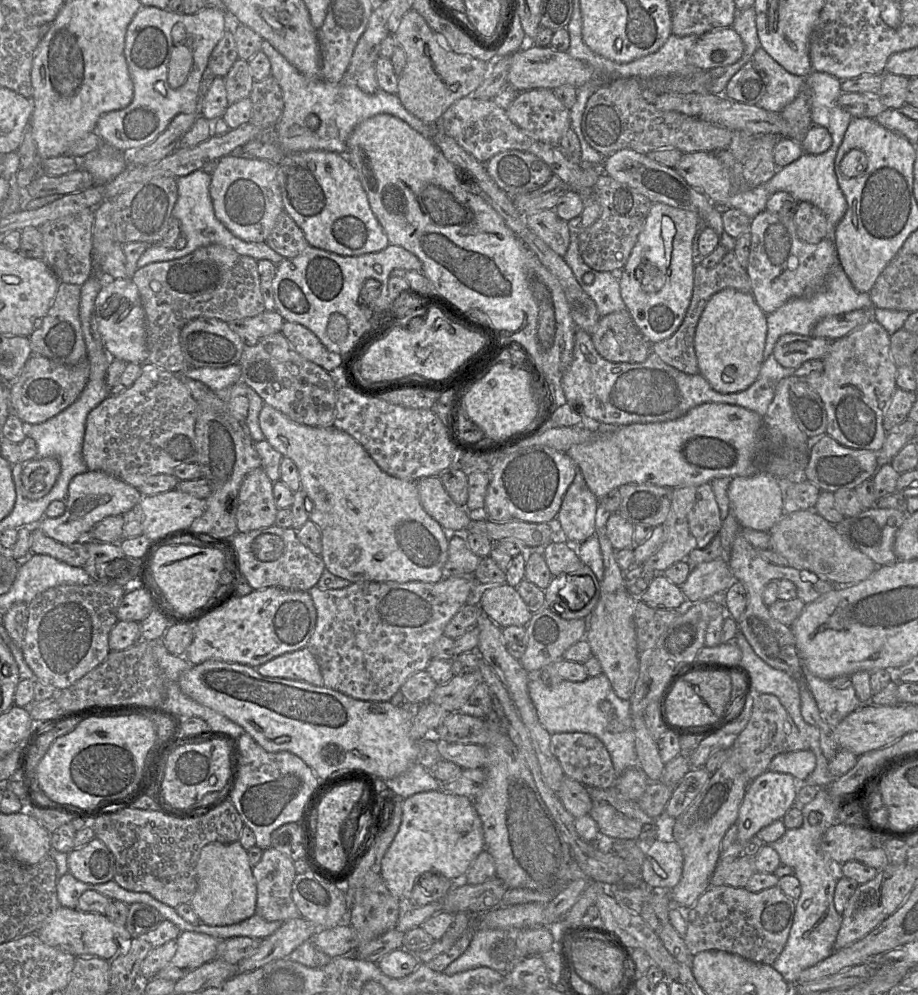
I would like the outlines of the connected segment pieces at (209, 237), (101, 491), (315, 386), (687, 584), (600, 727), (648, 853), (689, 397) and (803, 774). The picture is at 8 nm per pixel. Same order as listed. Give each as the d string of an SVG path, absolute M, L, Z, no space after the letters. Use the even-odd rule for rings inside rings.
M201 169L191 172L185 176L179 176L177 180L178 196L172 210L172 216L179 221L181 234L186 238L187 244L182 249L168 248L161 244L151 244L139 257L137 267L143 267L152 262L170 261L184 257L200 247L211 244L218 244L233 249L241 255L246 255L255 260L267 259L278 265L284 257L271 249L266 242L246 242L234 236L215 216L209 187L211 174L203 172Z
M88 470L74 476L70 481L68 495L65 499L66 510L61 516L56 518L44 516L37 524L33 526L30 525L30 527L32 527L32 532L34 528L37 527L54 540L64 544L71 544L77 542L78 539L82 538L84 535L89 534L93 526L104 518L108 516L123 515L130 511L140 503L142 497L143 495L138 488L105 472Z
M281 332L263 337L254 345L246 345L238 364L242 381L252 388L265 404L299 424L322 428L333 426L336 405L335 383L326 370L302 357Z
M717 558L692 566L688 578L680 586L689 602L723 595L736 581L727 558Z
M540 670L528 672L528 692L541 725L549 733L580 731L597 736L610 754L616 777L638 765L630 702L617 696L603 672L578 682L564 680L555 686L542 681Z
M654 839L645 844L645 858L642 864L642 879L654 888L671 890L682 876L683 854L674 841Z
M577 329L573 349L573 360L564 372L561 387L566 402L580 413L587 423L594 425L625 426L635 423L655 423L675 420L692 408L704 403L727 403L742 406L754 411L762 417L773 400L772 388L764 385L763 378L757 380L747 389L736 393L720 393L712 388L709 382L699 374L686 374L665 364L656 354L649 354L641 363L610 362L596 350L591 335Z
M809 749L777 754L768 770L792 775L798 782L805 781L816 766L816 756Z

